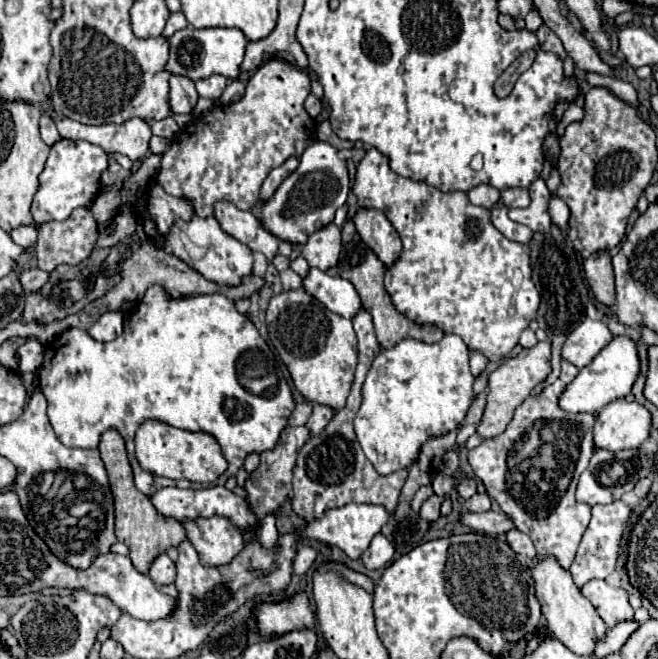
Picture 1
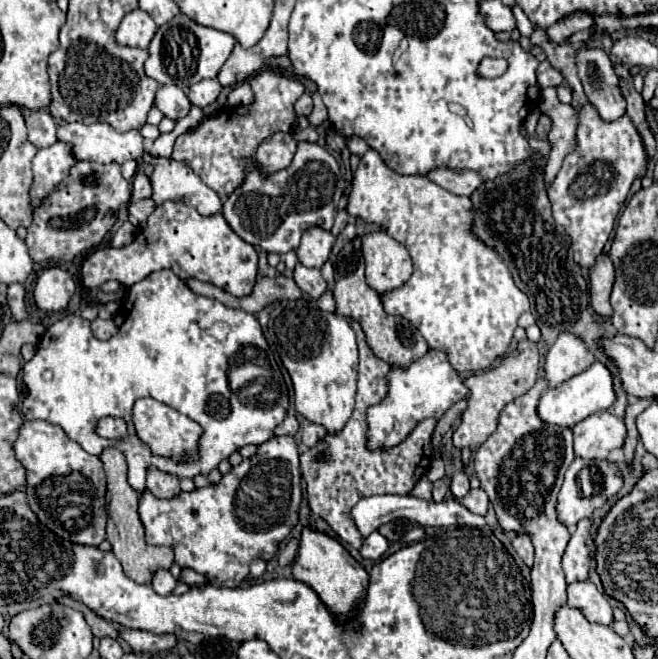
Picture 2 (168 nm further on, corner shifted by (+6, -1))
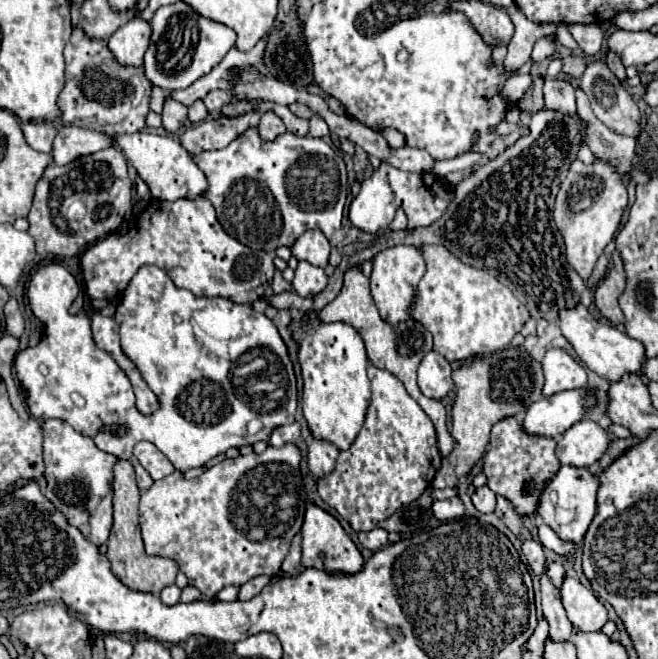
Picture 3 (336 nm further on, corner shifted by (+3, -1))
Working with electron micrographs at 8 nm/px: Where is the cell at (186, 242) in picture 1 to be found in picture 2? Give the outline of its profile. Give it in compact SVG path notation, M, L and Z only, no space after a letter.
M165 201L153 211L147 225L137 231L131 245L121 249L103 247L93 251L85 259L81 273L83 285L87 289L97 289L109 279L117 279L121 285L131 287L153 271L171 269L177 275L177 267L187 277L213 283L235 297L243 297L249 295L255 285L257 251L253 245L241 241L241 237L233 233L221 213L213 217L201 217L193 205L183 201Z

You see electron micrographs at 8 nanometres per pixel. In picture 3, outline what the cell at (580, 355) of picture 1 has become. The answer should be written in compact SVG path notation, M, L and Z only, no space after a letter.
M548 349L542 359L544 369L544 389L542 395L550 397L560 391L568 389L582 389L586 387L586 371L580 363L576 363L566 351L562 349Z

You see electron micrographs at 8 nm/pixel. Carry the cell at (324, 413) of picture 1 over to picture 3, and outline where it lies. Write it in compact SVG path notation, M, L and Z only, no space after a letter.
M314 439L310 443L310 451L308 451L308 469L312 471L312 475L324 477L324 475L332 473L336 459L338 459L338 453L340 451L332 443Z

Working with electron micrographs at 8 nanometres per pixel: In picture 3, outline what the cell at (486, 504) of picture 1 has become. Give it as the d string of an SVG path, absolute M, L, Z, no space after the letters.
M488 485L478 487L478 489L474 491L474 495L472 495L472 503L474 503L474 507L476 507L478 511L482 511L482 513L492 513L494 507L496 507L496 493L494 493Z

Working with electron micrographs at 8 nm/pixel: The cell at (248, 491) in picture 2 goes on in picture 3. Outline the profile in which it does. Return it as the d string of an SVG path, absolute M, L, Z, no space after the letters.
M296 445L268 447L264 453L250 453L250 455L238 455L234 459L224 459L222 463L216 463L216 465L208 467L196 479L184 479L184 475L180 471L174 471L164 479L154 481L154 485L146 493L142 493L142 497L140 497L140 529L142 529L142 539L144 539L144 547L146 547L148 555L174 559L178 563L180 571L188 577L188 585L200 589L204 597L212 599L226 585L238 585L240 587L240 585L244 585L246 581L250 581L258 575L274 577L280 571L280 565L282 565L284 557L288 555L290 541L302 527L304 503L306 503L306 491L304 491L304 483L302 483L302 475L300 475L300 451L298 451L298 447Z

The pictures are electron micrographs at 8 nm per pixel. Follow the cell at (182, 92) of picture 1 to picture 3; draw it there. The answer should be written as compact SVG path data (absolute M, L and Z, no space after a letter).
M166 99L164 111L162 111L162 127L164 127L168 133L174 133L174 131L178 131L180 127L184 127L186 119L188 119L188 107L186 107L186 105L180 105L178 101Z

